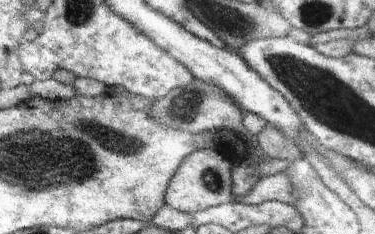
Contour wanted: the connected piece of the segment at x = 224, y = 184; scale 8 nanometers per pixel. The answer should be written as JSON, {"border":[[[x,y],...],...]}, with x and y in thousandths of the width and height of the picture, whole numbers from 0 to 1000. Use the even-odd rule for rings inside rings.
{"border":[[[568,641],[515,650],[467,726],[467,744],[451,778],[445,829],[440,829],[445,863],[461,872],[461,889],[483,889],[483,897],[504,897],[504,906],[579,885],[579,872],[616,868],[621,855],[616,812],[624,786],[616,701],[621,688],[605,684],[595,658],[568,650]]]}

